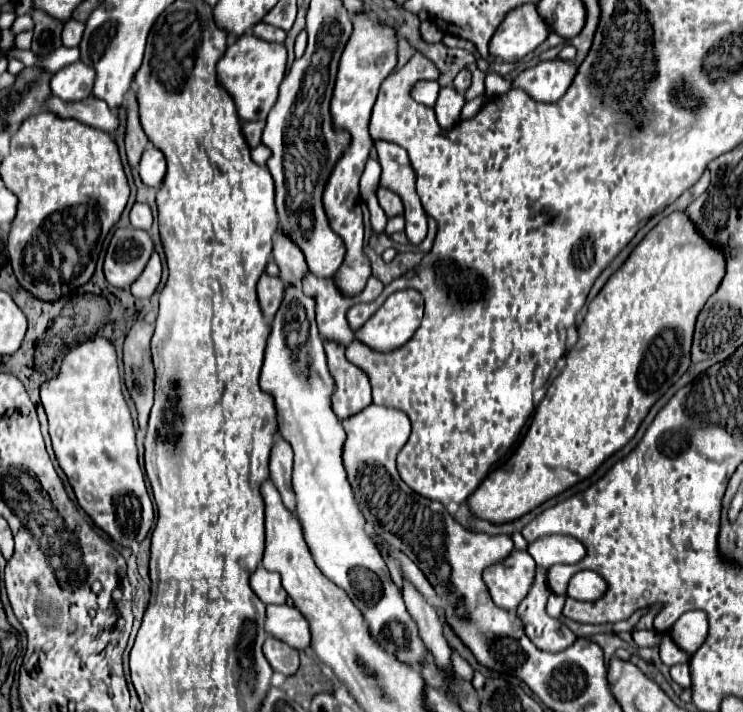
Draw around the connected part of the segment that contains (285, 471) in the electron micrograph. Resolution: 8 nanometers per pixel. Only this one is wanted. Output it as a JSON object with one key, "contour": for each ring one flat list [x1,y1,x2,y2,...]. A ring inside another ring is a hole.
{"contour":[[277,435,277,441,275,441,275,447,273,447,273,455,271,455,271,465,269,467,271,467,271,481,279,489,285,507,291,513,295,513,295,493,293,493,293,485,291,485,293,451,285,443,285,439,281,439,279,435]]}

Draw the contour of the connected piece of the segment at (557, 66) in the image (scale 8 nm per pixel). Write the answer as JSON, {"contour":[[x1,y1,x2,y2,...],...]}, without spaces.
{"contour":[[563,59,543,61,519,73,517,79,513,81,513,87,525,89,537,101,555,103,569,89,575,73,577,65,573,61,563,61]]}

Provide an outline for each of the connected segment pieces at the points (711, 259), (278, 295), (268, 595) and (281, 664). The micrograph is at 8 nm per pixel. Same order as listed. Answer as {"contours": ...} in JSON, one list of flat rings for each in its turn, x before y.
{"contours":[[[675,211,661,219,589,303,587,315,579,325,579,341,565,355,565,369,547,389,519,449,507,463,493,469,481,487,467,499,471,511,493,523,513,521,587,479,605,459,627,445,653,403,689,369,697,315,717,291,723,277,723,251,697,231,685,211]],[[263,275,259,279,257,293,259,293,259,303,261,303,261,309,263,309,265,321,271,323,277,309,281,307,281,301,283,301,283,295,285,295,285,283,281,283,279,277]],[[263,565,251,575,251,589,265,605,283,605,287,601,287,593,281,587,281,575,267,571]],[[269,639,263,645,265,659,269,661,273,671,283,673,285,677,291,677,299,669,299,653,293,651,293,647,285,647,285,643,277,643,277,639]]]}

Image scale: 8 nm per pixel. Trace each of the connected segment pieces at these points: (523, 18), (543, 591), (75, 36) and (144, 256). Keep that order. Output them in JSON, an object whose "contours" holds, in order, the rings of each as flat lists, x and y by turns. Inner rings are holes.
{"contours":[[[523,3,507,13,497,27,489,51,503,61,517,61,539,47,551,33,549,25,537,13,535,3]],[[537,567,533,587,531,587,529,595,517,607,517,615,521,617,521,621,525,625,527,637,539,649,557,653,557,651,567,649,577,637,559,619,553,619,547,615,545,603,547,603,549,593,551,591,547,587,547,571]],[[69,19,69,21,65,23,65,27,63,27,63,33,61,33,63,45,65,45,65,47,77,47,79,41,81,41,83,29,85,29,83,23,79,23,79,21,75,21,75,19]],[[125,227,117,229,103,263,105,277,111,285,129,289,153,253,153,239,147,231]]]}

